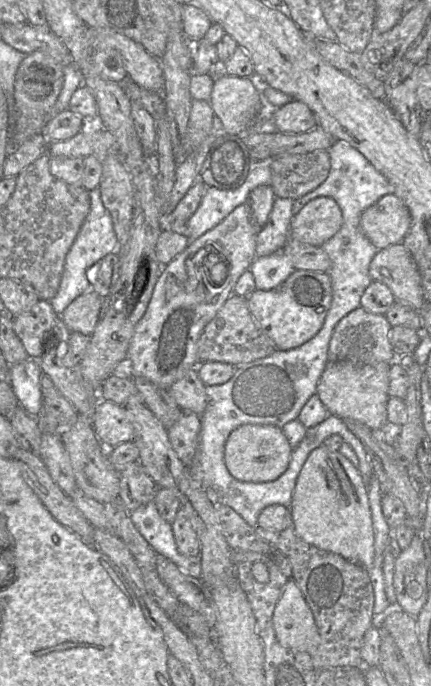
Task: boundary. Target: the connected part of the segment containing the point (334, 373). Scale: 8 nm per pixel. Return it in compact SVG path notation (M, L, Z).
M346 360L328 361L317 383L316 393L331 415L341 419L350 418L365 424L371 430L379 430L388 422L389 366L386 362L364 364Z

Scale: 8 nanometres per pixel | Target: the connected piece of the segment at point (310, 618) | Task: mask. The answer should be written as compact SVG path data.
M293 579L285 584L273 614L278 642L293 651L312 655L320 642L313 613Z

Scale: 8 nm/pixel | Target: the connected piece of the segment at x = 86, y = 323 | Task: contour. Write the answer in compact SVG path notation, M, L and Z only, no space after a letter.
M92 289L75 298L58 318L70 332L90 337L100 317L102 298Z

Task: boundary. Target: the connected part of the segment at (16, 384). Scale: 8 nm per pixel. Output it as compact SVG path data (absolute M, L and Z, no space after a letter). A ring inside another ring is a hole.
M26 359L9 367L9 379L21 406L30 416L38 417L43 409L40 384L42 370L38 360Z

